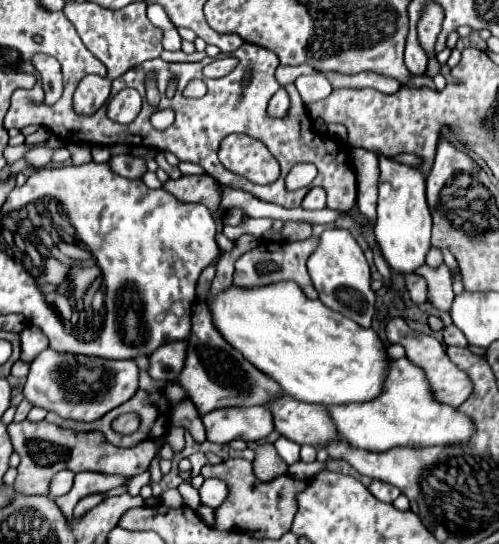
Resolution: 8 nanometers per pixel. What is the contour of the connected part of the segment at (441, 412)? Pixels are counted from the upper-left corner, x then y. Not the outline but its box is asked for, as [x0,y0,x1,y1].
[327,359,475,451]

